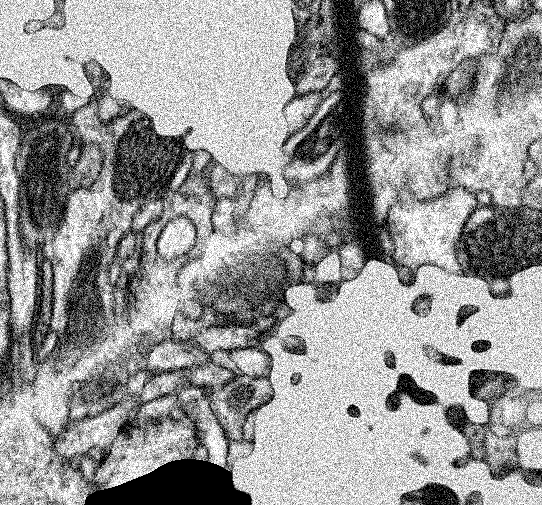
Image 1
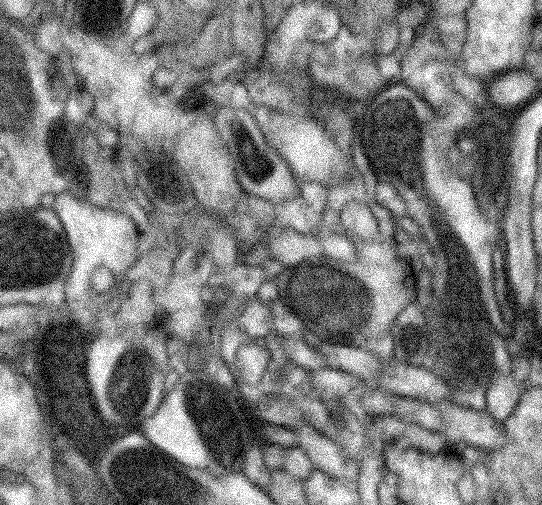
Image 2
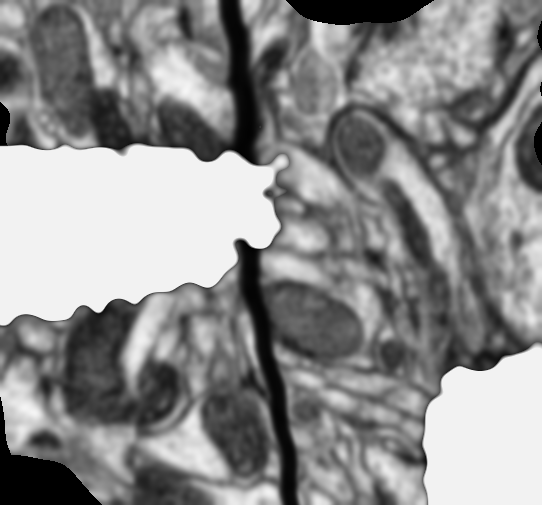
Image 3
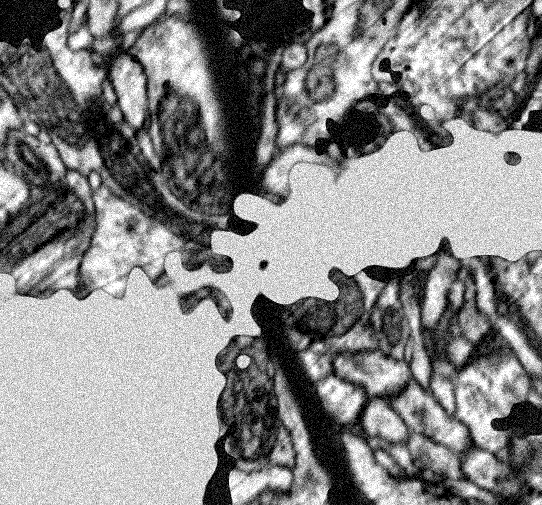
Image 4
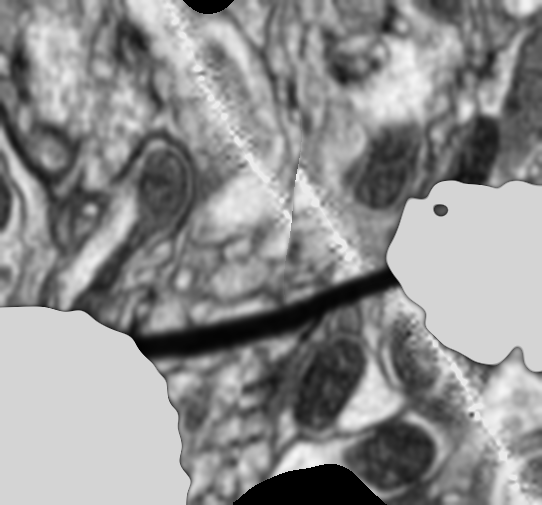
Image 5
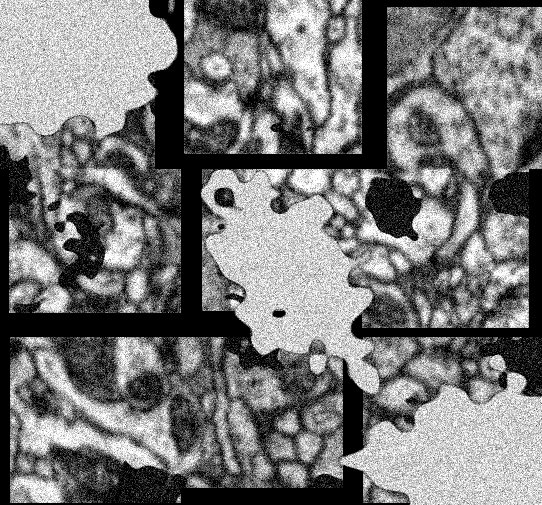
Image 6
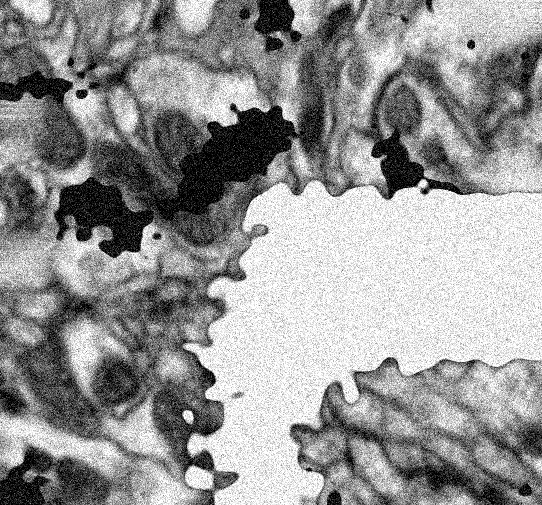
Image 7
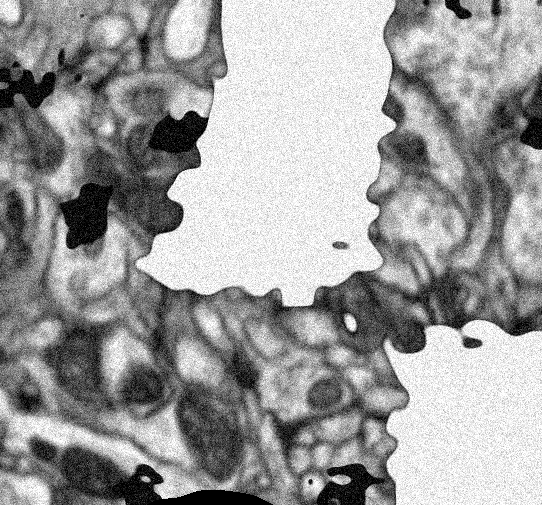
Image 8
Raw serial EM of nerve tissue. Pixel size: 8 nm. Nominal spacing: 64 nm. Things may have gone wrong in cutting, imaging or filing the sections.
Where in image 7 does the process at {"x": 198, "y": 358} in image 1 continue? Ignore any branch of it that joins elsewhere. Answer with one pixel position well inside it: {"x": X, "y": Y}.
{"x": 434, "y": 411}

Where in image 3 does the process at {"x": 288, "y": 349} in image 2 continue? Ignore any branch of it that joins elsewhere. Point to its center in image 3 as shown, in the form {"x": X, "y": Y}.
{"x": 310, "y": 381}

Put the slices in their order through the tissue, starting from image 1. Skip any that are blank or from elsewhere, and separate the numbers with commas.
1, 2, 5, 3, 4, 7, 8, 6

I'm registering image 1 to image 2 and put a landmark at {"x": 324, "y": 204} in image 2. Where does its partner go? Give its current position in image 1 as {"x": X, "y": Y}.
{"x": 213, "y": 221}

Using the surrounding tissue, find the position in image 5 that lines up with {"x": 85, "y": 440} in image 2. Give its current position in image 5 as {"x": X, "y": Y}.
{"x": 462, "y": 422}

